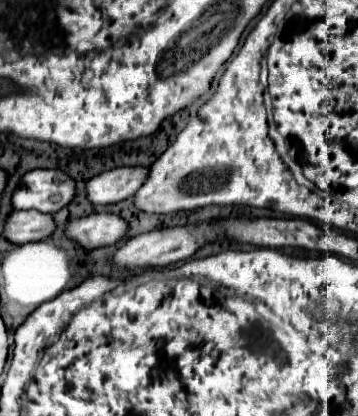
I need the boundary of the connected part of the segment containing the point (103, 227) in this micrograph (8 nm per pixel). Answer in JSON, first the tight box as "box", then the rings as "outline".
{"box":[65,214,127,248],"outline":[[[91,214],[87,218],[73,220],[65,234],[83,248],[101,248],[117,244],[127,234],[127,230],[127,220],[117,214]]]}

